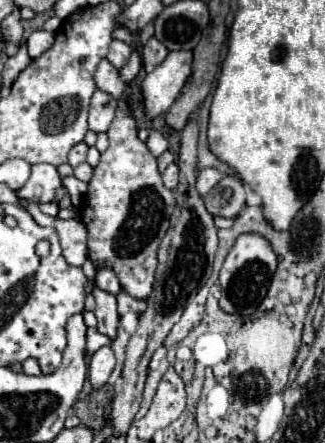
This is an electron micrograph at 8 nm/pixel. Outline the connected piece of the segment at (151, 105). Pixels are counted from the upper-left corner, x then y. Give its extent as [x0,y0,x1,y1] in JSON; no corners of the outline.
[141,50,193,118]

